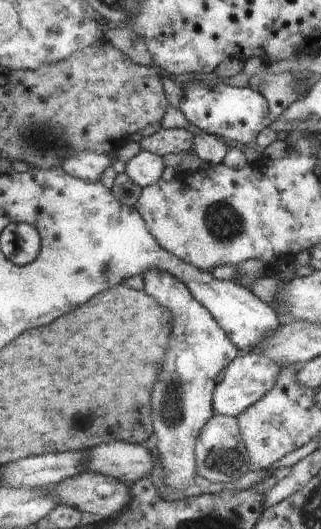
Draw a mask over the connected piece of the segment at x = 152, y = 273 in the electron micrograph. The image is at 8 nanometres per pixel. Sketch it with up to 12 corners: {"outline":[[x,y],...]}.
{"outline":[[164,269],[144,291],[176,312],[172,356],[153,390],[166,484],[197,478],[195,444],[216,376],[241,354]]}

